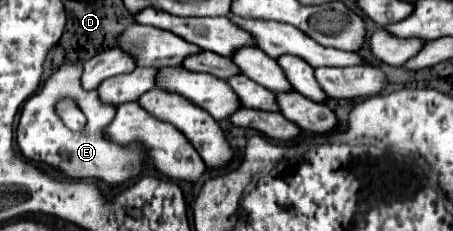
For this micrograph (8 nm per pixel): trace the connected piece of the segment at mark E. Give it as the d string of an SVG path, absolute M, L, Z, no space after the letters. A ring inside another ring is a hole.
M64 62L38 90L38 94L30 96L22 108L22 116L16 128L16 144L26 160L44 164L48 168L58 170L66 180L102 180L108 186L122 186L124 182L138 178L148 162L144 148L138 142L120 146L106 138L106 128L116 116L114 104L100 102L98 90L84 90L82 88L82 62ZM64 96L70 96L78 102L80 110L86 114L88 124L80 132L68 130L60 118L56 116L56 102Z

